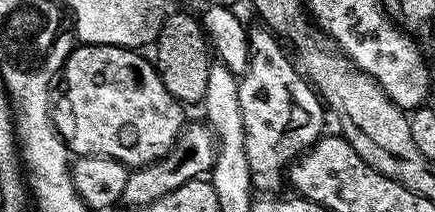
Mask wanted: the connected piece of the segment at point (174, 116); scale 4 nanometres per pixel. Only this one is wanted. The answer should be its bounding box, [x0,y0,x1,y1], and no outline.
[53,45,184,168]

